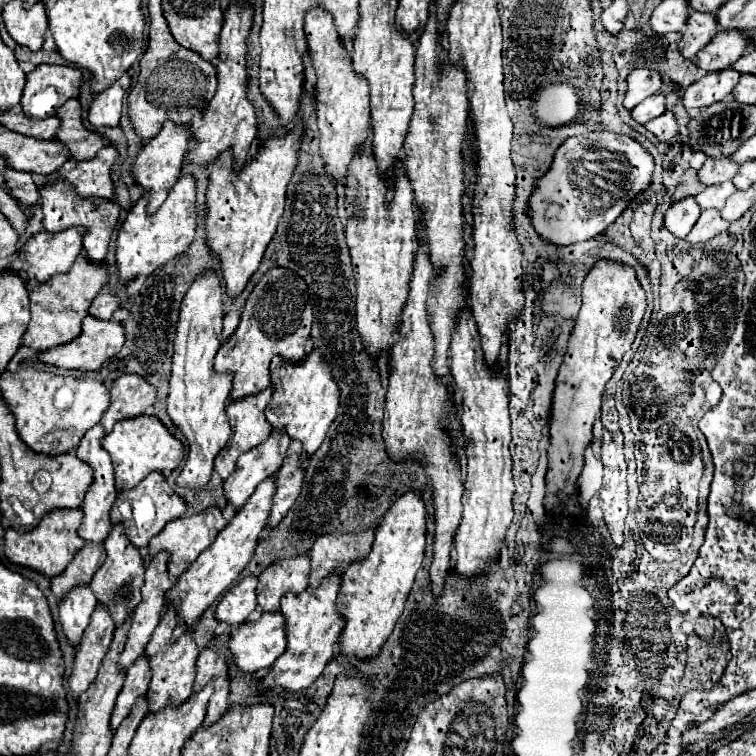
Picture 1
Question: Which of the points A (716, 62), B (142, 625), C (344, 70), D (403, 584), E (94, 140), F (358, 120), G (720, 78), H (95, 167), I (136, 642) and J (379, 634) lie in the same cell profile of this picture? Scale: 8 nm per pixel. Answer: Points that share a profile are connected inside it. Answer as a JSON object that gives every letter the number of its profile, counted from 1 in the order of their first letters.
{"A":1,"B":2,"C":3,"D":4,"E":5,"F":3,"G":6,"H":7,"I":2,"J":4}

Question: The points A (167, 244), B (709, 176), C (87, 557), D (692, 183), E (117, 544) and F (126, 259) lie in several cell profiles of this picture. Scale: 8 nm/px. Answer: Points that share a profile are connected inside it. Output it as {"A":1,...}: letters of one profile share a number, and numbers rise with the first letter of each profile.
{"A":1,"B":2,"C":3,"D":4,"E":5,"F":1}

